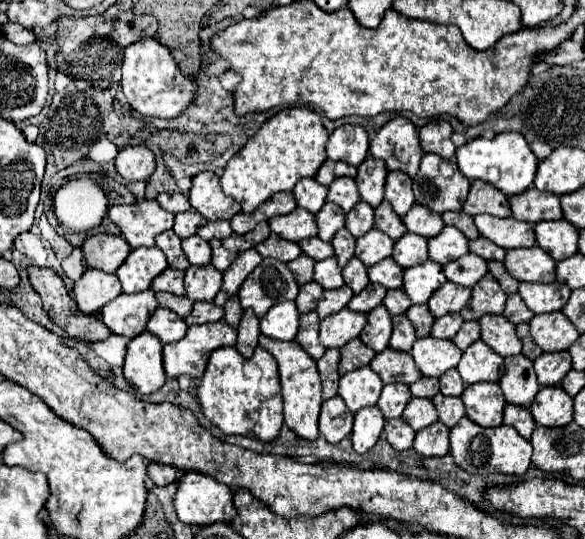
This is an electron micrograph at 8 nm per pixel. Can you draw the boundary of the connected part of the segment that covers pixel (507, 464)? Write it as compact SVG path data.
M462 418L452 430L450 430L450 454L462 470L470 474L488 476L494 472L500 474L514 474L522 476L530 468L530 456L532 446L526 438L522 438L514 428L510 426L496 426L496 428L484 428L474 424L470 418Z

